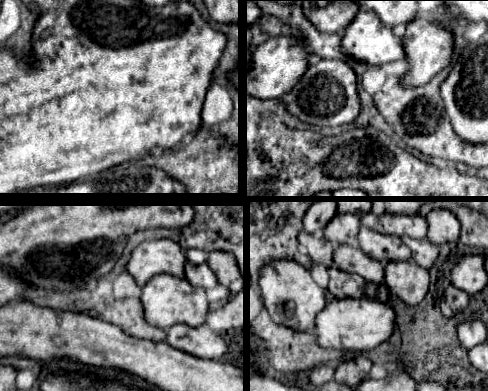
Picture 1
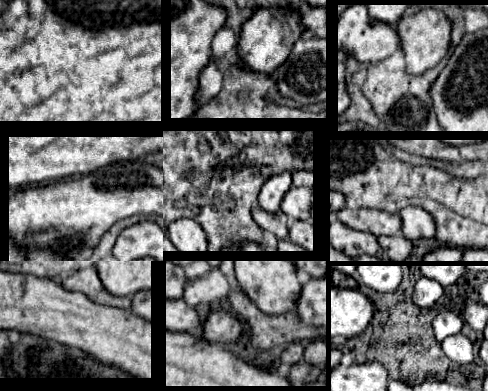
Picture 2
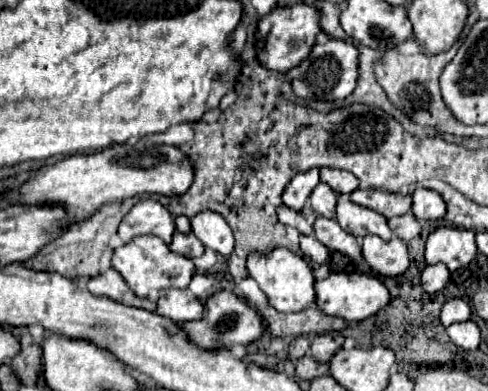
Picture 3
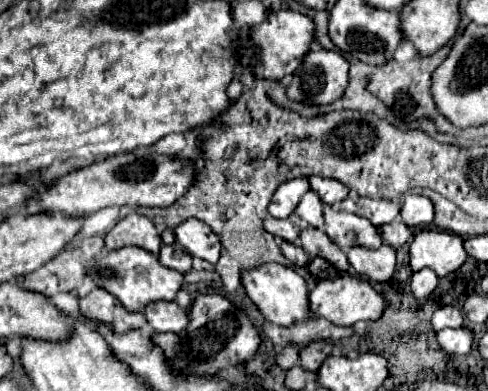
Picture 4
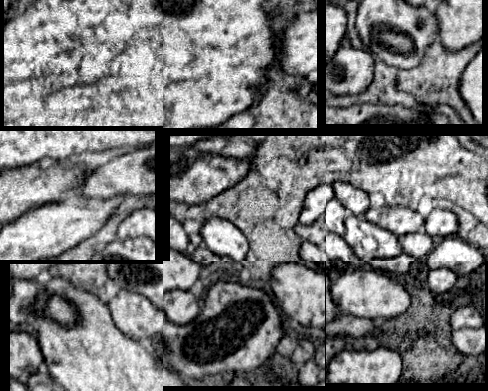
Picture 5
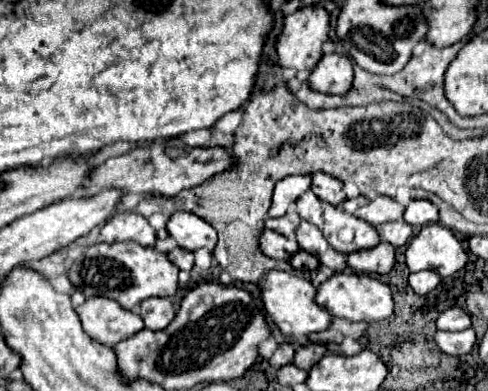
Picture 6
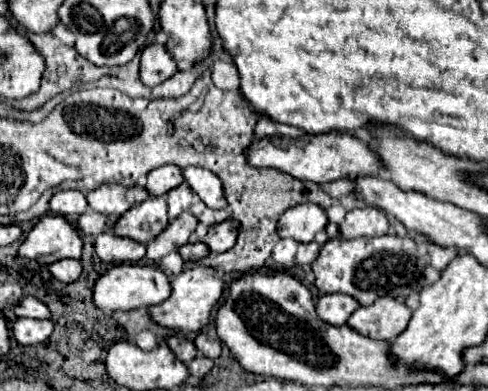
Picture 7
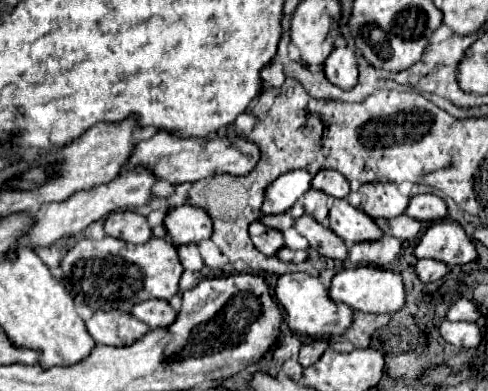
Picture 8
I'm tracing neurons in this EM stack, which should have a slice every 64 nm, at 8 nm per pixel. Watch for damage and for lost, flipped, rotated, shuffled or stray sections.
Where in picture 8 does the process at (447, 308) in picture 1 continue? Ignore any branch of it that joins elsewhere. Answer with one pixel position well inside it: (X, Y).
(429, 271)

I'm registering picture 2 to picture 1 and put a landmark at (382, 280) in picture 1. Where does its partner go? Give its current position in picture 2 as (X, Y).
(354, 272)

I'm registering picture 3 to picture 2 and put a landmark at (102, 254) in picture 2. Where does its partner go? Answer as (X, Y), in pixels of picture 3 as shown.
(106, 233)

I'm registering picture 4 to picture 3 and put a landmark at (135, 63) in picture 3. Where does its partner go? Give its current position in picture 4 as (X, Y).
(119, 77)

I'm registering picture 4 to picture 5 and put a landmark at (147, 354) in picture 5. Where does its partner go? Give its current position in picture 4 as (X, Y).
(121, 355)

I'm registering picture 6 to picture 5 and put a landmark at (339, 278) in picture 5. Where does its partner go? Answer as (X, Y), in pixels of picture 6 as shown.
(320, 285)

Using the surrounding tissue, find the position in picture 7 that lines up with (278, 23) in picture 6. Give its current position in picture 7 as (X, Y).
(216, 17)

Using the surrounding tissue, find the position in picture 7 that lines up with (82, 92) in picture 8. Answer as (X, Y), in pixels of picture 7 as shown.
(411, 87)

